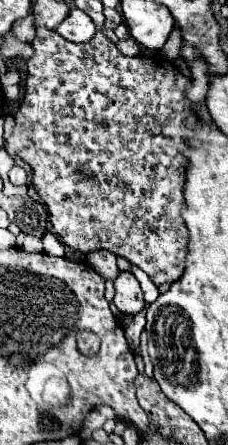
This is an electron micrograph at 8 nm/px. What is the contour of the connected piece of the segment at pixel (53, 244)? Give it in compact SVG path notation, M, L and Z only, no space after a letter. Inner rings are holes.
M46 232L46 234L42 236L42 242L44 242L44 252L46 252L46 254L58 256L58 258L66 256L66 246L64 246L52 232Z

